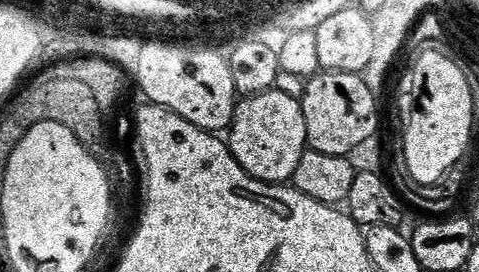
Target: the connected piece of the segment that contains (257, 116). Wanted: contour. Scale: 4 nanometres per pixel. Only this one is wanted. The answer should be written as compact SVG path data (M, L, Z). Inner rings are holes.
M279 90L252 95L236 106L235 120L229 128L229 146L235 160L255 179L283 185L294 180L295 170L308 145L302 102Z

